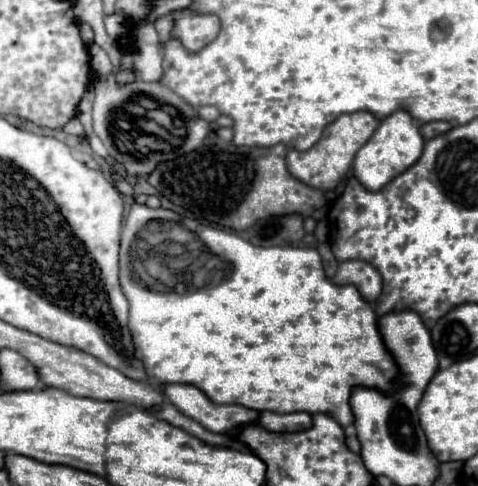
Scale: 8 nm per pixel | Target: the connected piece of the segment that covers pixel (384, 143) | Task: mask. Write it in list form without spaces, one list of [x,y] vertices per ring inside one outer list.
[[[397,110],[379,124],[369,142],[355,154],[353,174],[363,186],[367,186],[367,190],[381,190],[391,178],[399,176],[421,158],[423,146],[425,138],[419,132],[419,124],[411,118],[407,110]]]

